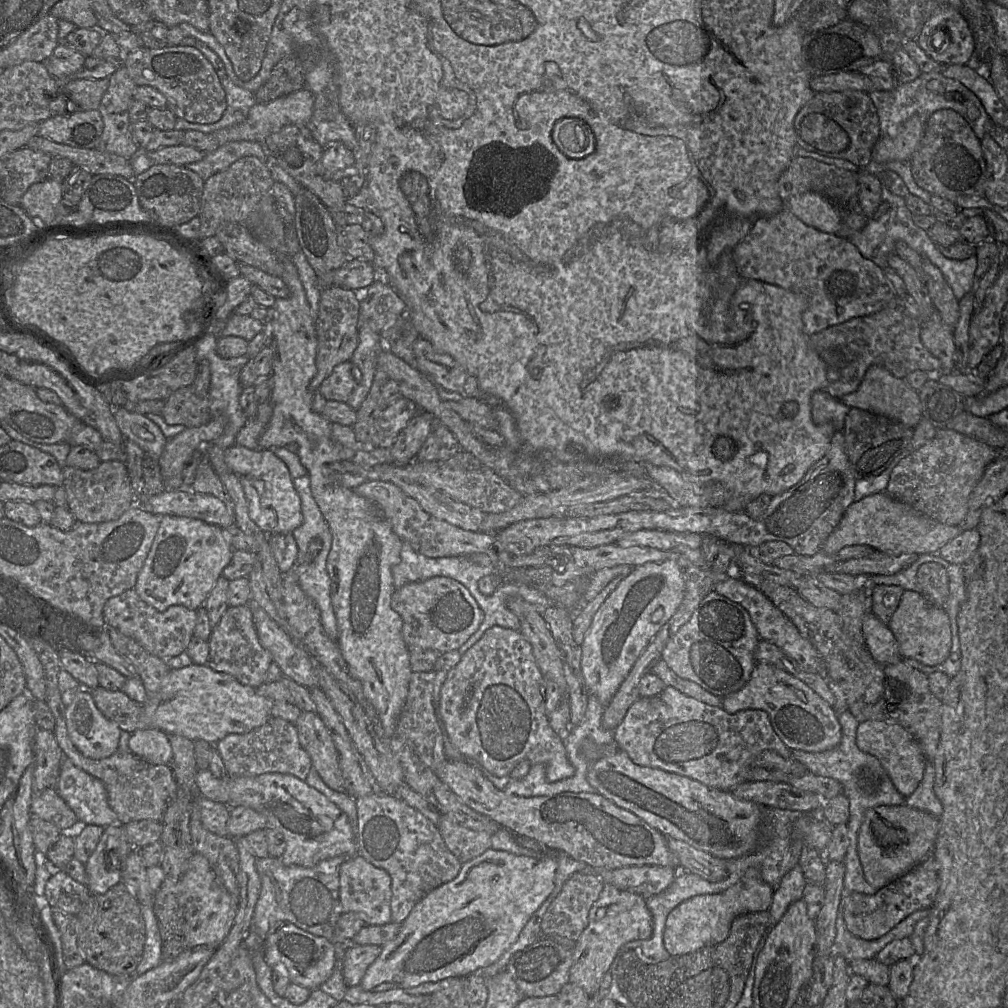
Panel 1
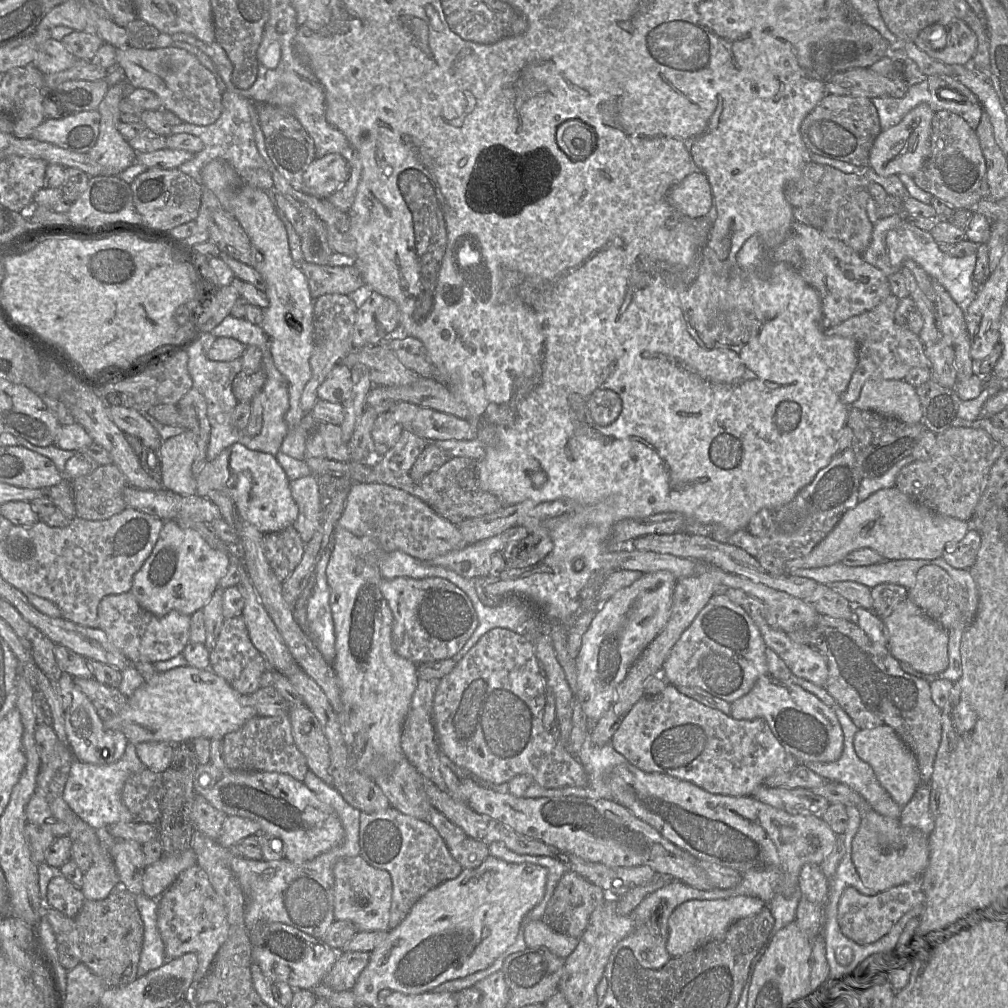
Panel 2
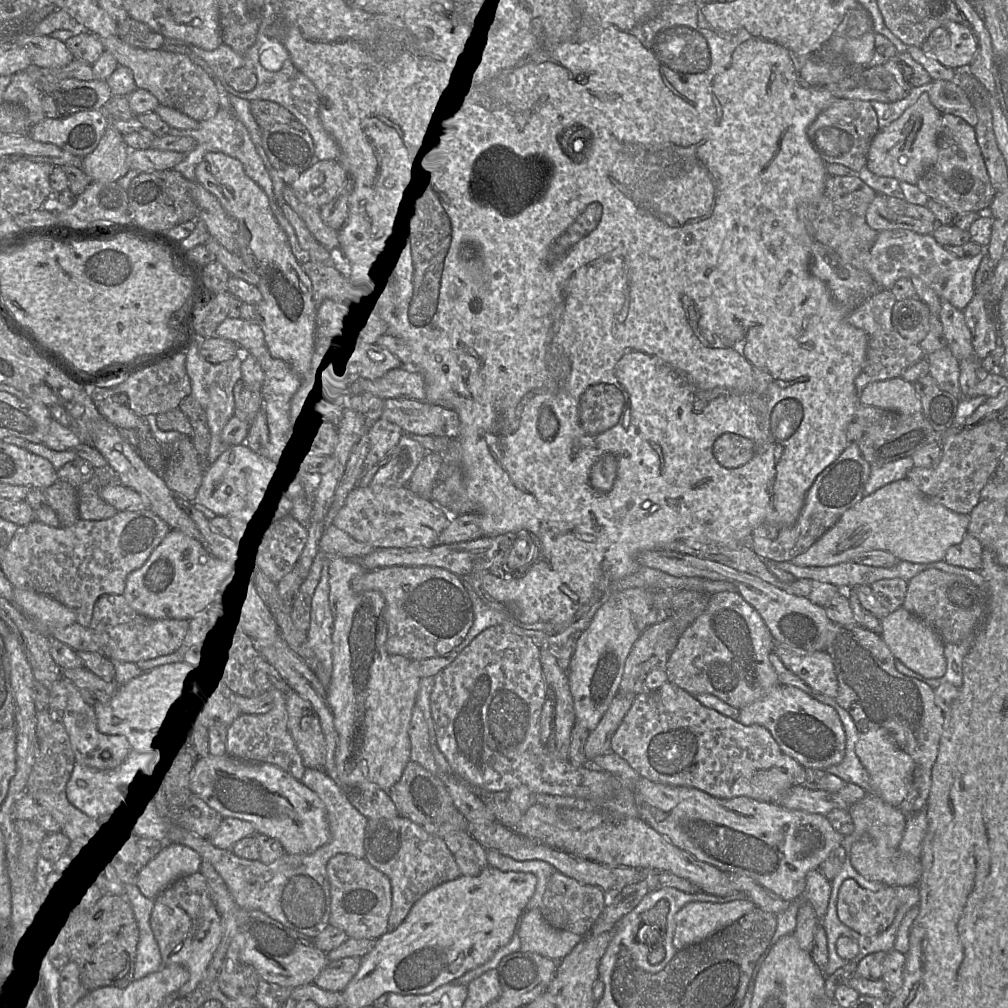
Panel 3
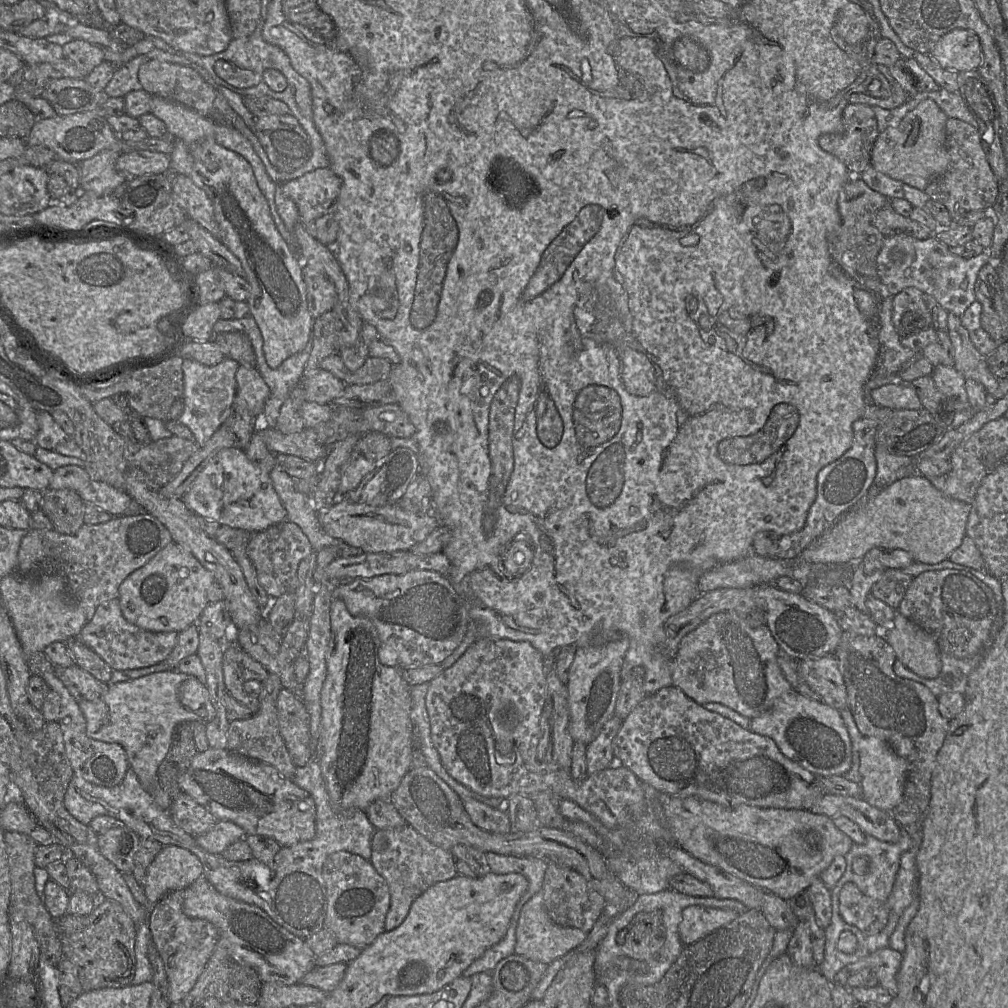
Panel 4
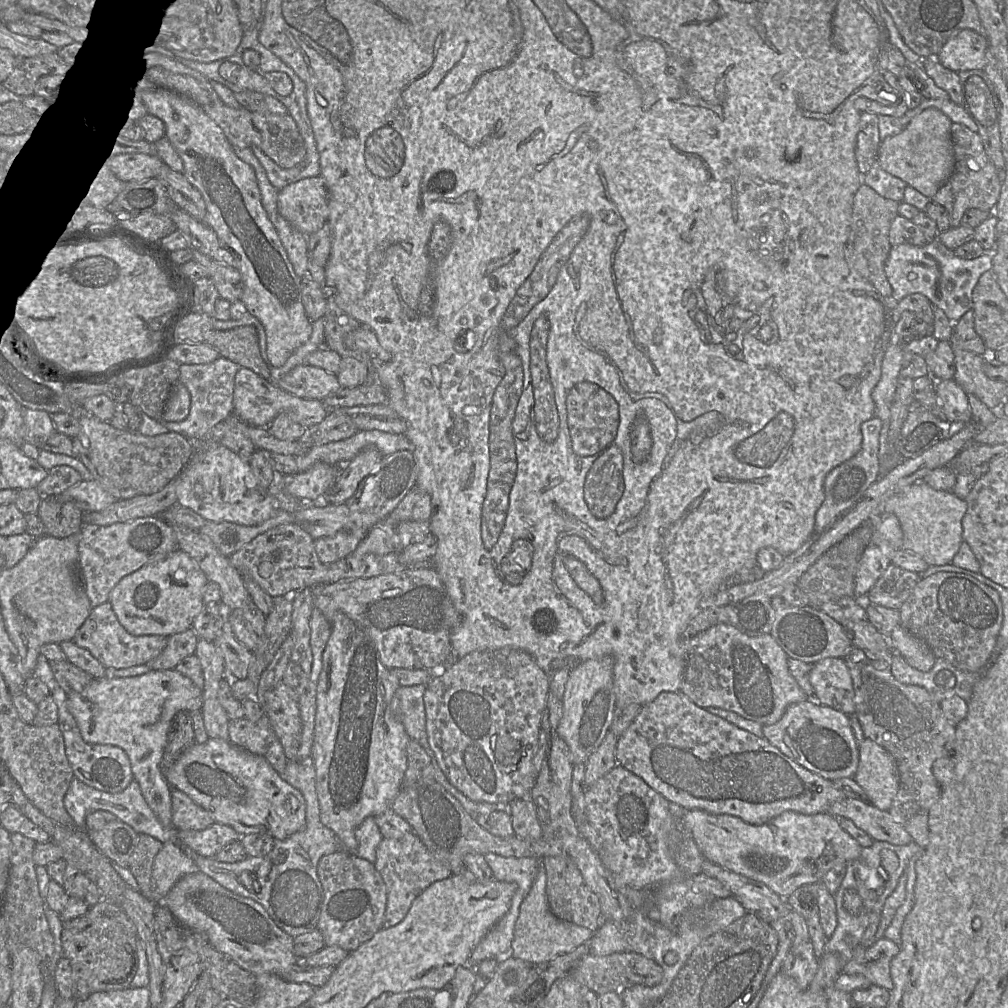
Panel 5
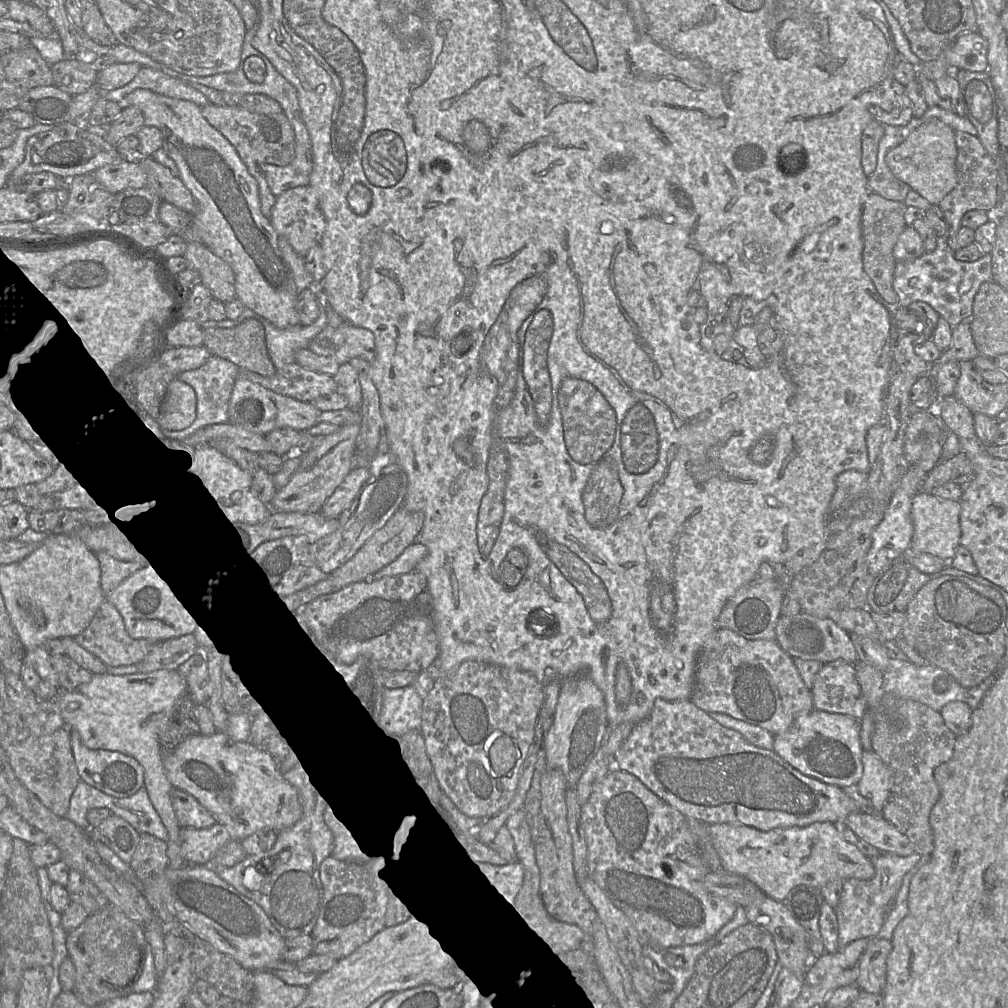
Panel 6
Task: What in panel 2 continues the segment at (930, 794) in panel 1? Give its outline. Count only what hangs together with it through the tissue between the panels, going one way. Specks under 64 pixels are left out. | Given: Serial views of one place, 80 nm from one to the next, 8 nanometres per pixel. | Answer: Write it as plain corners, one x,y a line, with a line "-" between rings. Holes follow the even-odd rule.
921,783
907,804
901,807
899,818
903,826
920,830
929,835
934,828
934,819
930,812
930,787

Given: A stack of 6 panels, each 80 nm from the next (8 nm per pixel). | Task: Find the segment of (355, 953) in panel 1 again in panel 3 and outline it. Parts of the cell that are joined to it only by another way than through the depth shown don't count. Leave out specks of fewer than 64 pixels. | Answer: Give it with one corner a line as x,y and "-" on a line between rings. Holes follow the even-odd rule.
346,957
329,962
313,984
331,992
342,992
358,972
362,957

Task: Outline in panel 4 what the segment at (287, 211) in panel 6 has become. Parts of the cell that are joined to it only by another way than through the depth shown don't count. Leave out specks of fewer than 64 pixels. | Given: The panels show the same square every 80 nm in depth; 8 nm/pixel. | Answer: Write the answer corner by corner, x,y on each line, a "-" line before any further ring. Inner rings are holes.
326,167
285,182
282,191
295,203
300,218
316,221
336,201
341,184
341,179

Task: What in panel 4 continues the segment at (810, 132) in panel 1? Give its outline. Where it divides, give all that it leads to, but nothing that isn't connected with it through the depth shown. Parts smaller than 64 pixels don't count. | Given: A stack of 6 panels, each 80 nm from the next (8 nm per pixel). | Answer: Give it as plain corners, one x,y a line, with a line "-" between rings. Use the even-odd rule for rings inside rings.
849,103
843,111
844,132
820,136
820,148
841,160
850,174
859,175
871,163
871,151
879,135
872,107

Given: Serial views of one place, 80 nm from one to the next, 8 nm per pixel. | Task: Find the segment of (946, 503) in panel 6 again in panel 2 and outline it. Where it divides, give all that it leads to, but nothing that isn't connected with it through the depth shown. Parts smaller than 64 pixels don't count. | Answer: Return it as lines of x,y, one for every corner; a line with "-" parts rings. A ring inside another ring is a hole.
897,487
878,490
846,511
832,531
806,556
785,561
785,569
820,568
840,563
850,552
870,548
883,560
940,558
948,546
961,541
971,523
937,514
913,501

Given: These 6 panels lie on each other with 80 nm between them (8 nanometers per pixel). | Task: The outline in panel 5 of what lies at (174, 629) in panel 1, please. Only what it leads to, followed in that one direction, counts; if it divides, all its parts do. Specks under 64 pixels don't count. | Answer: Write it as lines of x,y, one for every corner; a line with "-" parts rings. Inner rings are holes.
107,601
91,610
73,640
79,647
87,649
104,667
124,669
144,665
155,659
166,647
168,638
128,633
119,622
111,603

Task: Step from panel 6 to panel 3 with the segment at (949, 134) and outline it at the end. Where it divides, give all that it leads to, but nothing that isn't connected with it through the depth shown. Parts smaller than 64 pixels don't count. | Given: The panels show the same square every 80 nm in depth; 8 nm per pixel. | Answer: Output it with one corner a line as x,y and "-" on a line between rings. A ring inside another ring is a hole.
927,93
908,107
900,118
880,129
874,137
866,167
881,177
917,185
919,179
937,160
937,134
942,114
932,105

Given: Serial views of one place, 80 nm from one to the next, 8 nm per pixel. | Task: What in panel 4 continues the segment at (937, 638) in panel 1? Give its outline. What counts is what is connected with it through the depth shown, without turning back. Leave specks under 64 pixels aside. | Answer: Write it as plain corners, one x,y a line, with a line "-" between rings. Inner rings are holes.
896,612
891,626
881,634
893,649
896,659
915,674
927,678
936,678
941,671
941,651
935,638
911,620

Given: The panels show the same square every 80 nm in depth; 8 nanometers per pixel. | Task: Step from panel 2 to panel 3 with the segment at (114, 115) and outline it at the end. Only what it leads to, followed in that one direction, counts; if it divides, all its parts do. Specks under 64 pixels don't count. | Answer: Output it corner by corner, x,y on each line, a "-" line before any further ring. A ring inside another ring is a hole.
108,118
108,126
95,150
83,157
82,170
92,182
116,182
130,170
130,149
111,120

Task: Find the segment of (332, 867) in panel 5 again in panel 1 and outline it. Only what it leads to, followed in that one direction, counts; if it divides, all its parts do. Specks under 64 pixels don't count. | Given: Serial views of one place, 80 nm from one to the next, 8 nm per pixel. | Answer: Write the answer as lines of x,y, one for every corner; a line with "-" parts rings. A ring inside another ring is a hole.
359,854
351,856
340,866
340,902
342,913
357,912
367,925
385,925
392,922
392,880
383,868
374,866

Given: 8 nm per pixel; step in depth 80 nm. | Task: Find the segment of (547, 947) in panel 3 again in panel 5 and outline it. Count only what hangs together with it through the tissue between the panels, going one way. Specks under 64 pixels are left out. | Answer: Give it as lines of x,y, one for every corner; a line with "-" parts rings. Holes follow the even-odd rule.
542,860
538,874
520,905
516,921
511,954
529,963
547,962
559,955
566,954
579,945
590,941
593,932
585,927
558,919
551,912
546,896
546,872

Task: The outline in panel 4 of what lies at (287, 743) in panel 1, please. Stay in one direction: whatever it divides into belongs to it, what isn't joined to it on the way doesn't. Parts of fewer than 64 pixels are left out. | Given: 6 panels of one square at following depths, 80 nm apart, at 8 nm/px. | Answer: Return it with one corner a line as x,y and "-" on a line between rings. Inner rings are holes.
269,674
261,681
261,691
258,695
259,709
247,719
238,719
229,723
227,732
227,749
255,761
274,766
284,777
293,778
297,766
292,762
286,744
280,734
276,701
282,689
280,677

